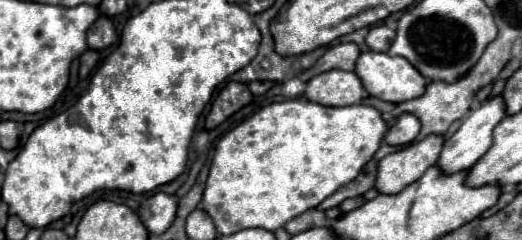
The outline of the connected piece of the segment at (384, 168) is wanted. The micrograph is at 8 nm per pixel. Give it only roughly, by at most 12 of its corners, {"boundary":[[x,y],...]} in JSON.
{"boundary":[[428,135],[378,161],[376,189],[400,193],[440,157],[444,139]]}

